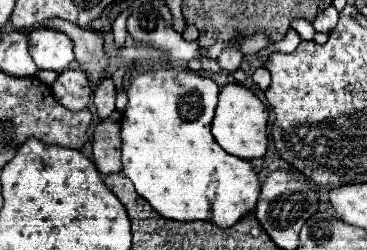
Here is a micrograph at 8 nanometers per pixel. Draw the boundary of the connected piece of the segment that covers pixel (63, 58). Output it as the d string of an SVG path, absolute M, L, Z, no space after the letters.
M37 28L29 32L29 52L43 70L63 72L75 60L73 42L67 34L53 28Z

